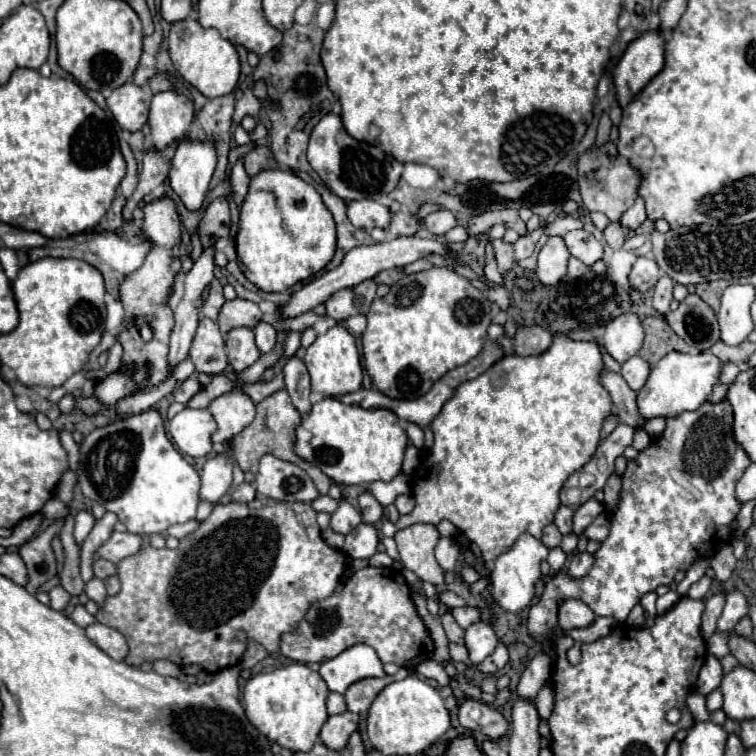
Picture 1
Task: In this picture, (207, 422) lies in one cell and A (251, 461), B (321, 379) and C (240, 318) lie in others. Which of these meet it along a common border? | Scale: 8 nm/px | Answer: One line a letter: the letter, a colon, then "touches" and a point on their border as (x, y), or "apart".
A: apart
B: apart
C: apart

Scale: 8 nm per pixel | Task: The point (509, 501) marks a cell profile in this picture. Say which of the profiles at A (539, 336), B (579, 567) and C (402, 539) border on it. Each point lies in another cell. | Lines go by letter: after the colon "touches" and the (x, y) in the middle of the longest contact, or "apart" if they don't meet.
A: touches (532, 355)
B: apart
C: touches (423, 523)

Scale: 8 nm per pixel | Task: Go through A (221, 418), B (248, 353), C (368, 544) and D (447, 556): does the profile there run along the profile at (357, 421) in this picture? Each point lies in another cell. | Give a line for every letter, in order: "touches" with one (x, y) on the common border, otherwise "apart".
A: apart
B: apart
C: apart
D: apart

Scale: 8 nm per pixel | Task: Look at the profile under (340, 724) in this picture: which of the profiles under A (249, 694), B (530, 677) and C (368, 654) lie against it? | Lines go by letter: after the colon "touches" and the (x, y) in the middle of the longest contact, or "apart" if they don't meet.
A: touches (321, 727)
B: apart
C: apart

